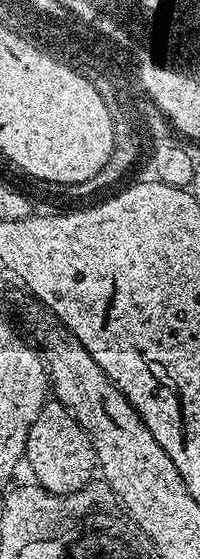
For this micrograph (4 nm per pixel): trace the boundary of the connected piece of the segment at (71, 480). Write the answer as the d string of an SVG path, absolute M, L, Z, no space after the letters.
M56 400L46 401L39 417L31 426L25 447L25 460L32 470L32 477L42 482L46 493L67 498L80 493L96 475L98 469L94 444L75 417Z

